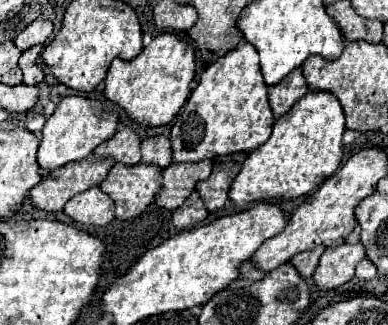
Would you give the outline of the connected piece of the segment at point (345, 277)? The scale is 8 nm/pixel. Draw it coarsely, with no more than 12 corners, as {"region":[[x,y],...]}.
{"region":[[364,246],[326,248],[312,282],[334,290],[354,276]]}

